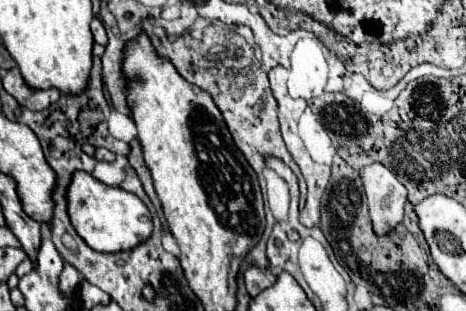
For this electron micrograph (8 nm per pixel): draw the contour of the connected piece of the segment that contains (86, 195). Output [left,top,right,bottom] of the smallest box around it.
[66,170,152,252]

